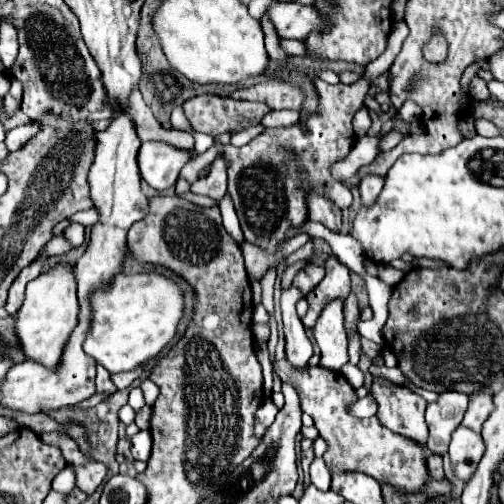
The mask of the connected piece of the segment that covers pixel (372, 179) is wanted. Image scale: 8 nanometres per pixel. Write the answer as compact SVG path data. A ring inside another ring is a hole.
M367 175L359 181L359 193L361 193L361 205L371 207L375 203L375 197L379 197L383 189L383 179L379 175Z

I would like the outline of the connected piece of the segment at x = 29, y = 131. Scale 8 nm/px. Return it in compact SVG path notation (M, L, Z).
M37 122L23 125L23 127L15 127L15 129L11 129L11 131L5 135L5 141L3 141L3 143L7 145L9 151L17 151L17 149L23 147L38 130L39 125Z

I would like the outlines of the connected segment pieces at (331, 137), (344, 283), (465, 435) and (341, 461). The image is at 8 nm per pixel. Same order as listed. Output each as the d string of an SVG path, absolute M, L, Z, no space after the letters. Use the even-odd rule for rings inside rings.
M403 21L395 23L383 55L371 61L369 69L365 71L365 77L351 85L343 85L343 83L329 85L323 83L321 79L313 79L315 91L319 95L319 107L315 113L307 115L297 125L265 129L263 135L255 137L243 147L221 145L219 157L223 157L227 163L227 177L229 177L227 185L235 203L235 211L245 241L255 243L257 247L273 253L287 239L289 229L301 227L307 221L307 203L303 203L303 191L299 191L297 171L301 169L305 171L303 175L311 179L311 187L315 187L315 191L323 191L323 195L327 195L327 199L331 199L337 207L347 209L351 205L351 191L343 183L331 177L329 167L331 163L343 159L351 151L355 143L355 133L351 127L353 115L363 107L363 99L369 91L371 81L393 65L407 33L409 29ZM287 151L297 153L299 159L287 159Z
M335 257L327 259L325 269L327 269L325 279L307 295L309 311L301 319L307 329L315 327L323 307L331 299L347 299L347 295L349 295L349 269L339 259L335 259Z
M463 425L453 431L449 455L451 455L451 463L453 463L455 473L463 481L467 481L473 475L479 459L483 457L483 451L485 451L485 447L483 447L481 433L471 431Z
M287 359L275 361L273 369L283 383L295 383L303 413L313 417L319 435L327 443L323 461L327 463L327 469L331 473L361 471L377 479L379 483L395 487L399 493L423 493L429 481L425 447L415 445L411 439L403 435L395 435L393 431L383 427L377 417L359 419L355 415L349 415L347 411L357 401L357 395L355 395L355 389L341 373L327 371L320 365L310 366L309 364L305 368L297 369L297 367L291 367Z

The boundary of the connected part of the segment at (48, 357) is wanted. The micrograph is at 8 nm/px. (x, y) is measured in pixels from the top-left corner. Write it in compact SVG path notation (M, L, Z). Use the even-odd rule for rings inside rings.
M57 263L47 271L43 271L37 279L33 279L27 285L25 303L17 313L15 329L21 339L25 355L47 367L55 367L59 363L63 347L77 325L77 313L79 313L77 283L71 267L73 265L69 263Z

